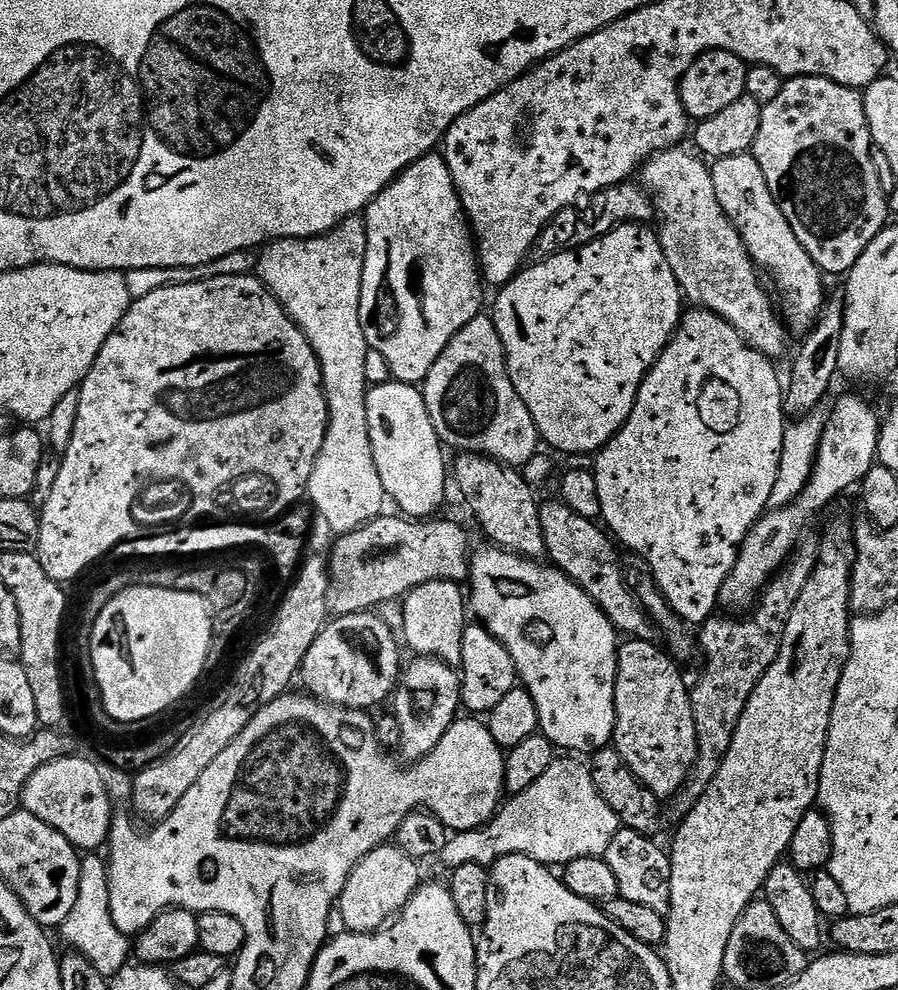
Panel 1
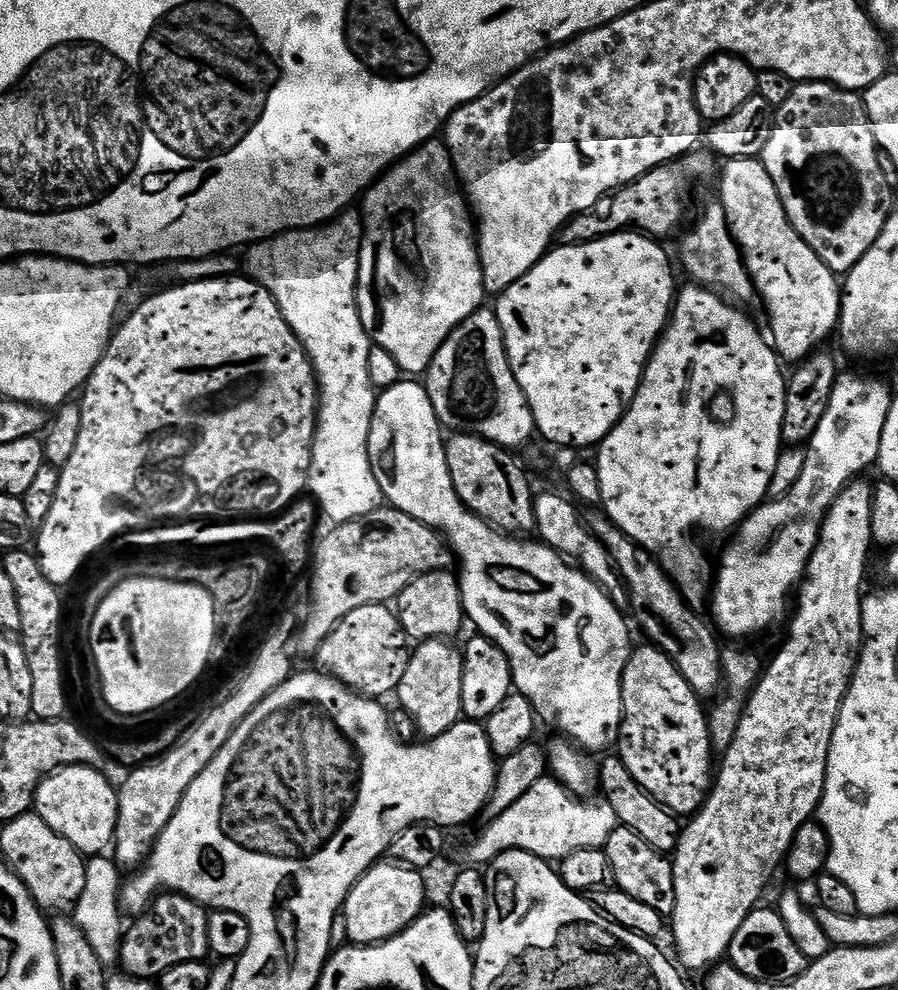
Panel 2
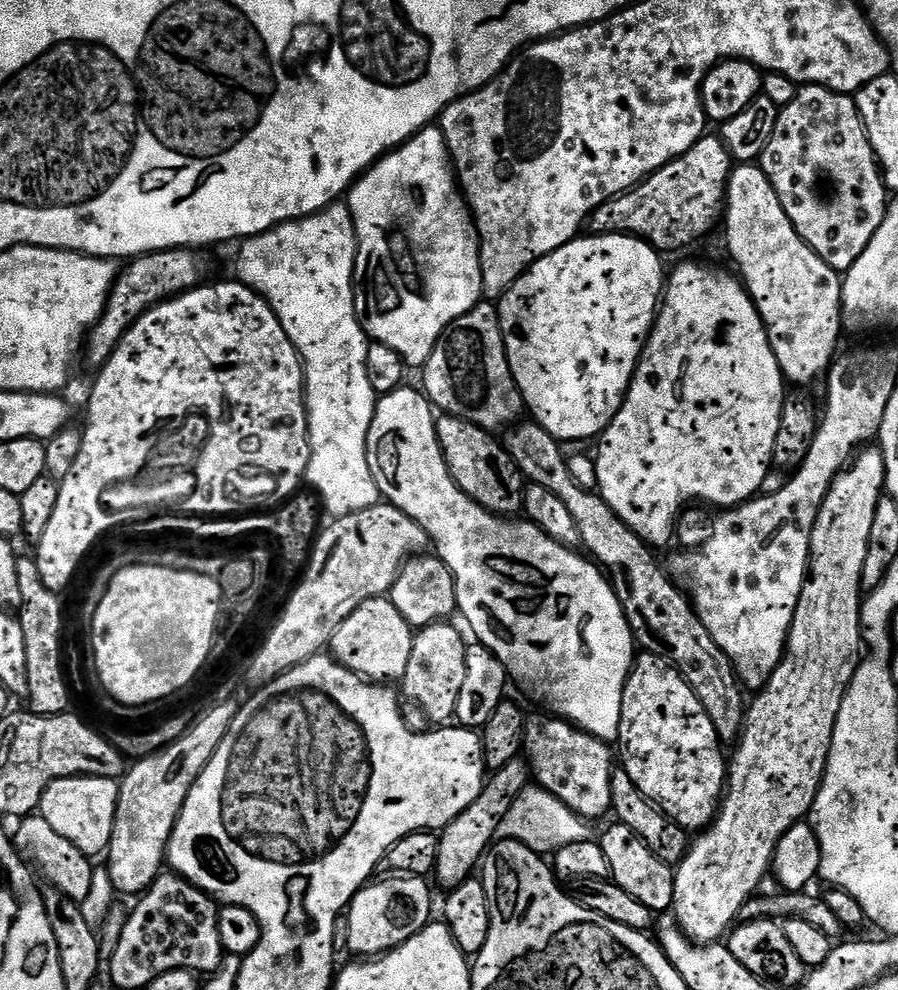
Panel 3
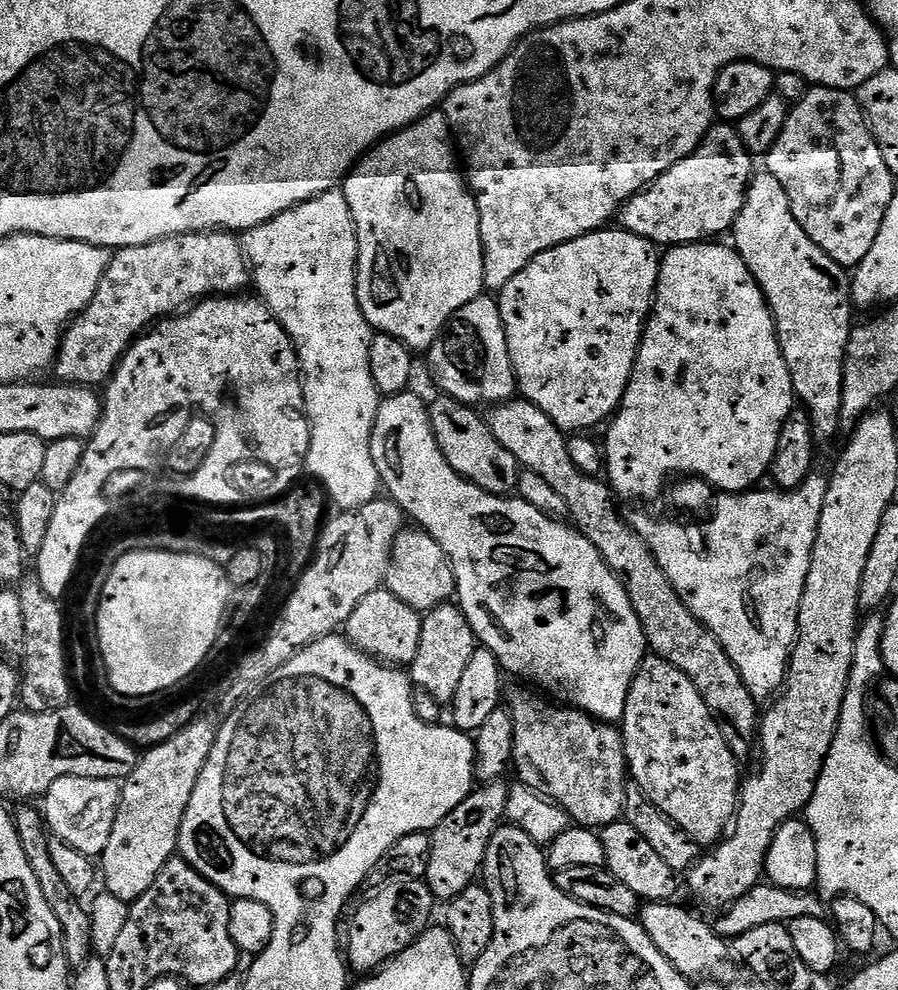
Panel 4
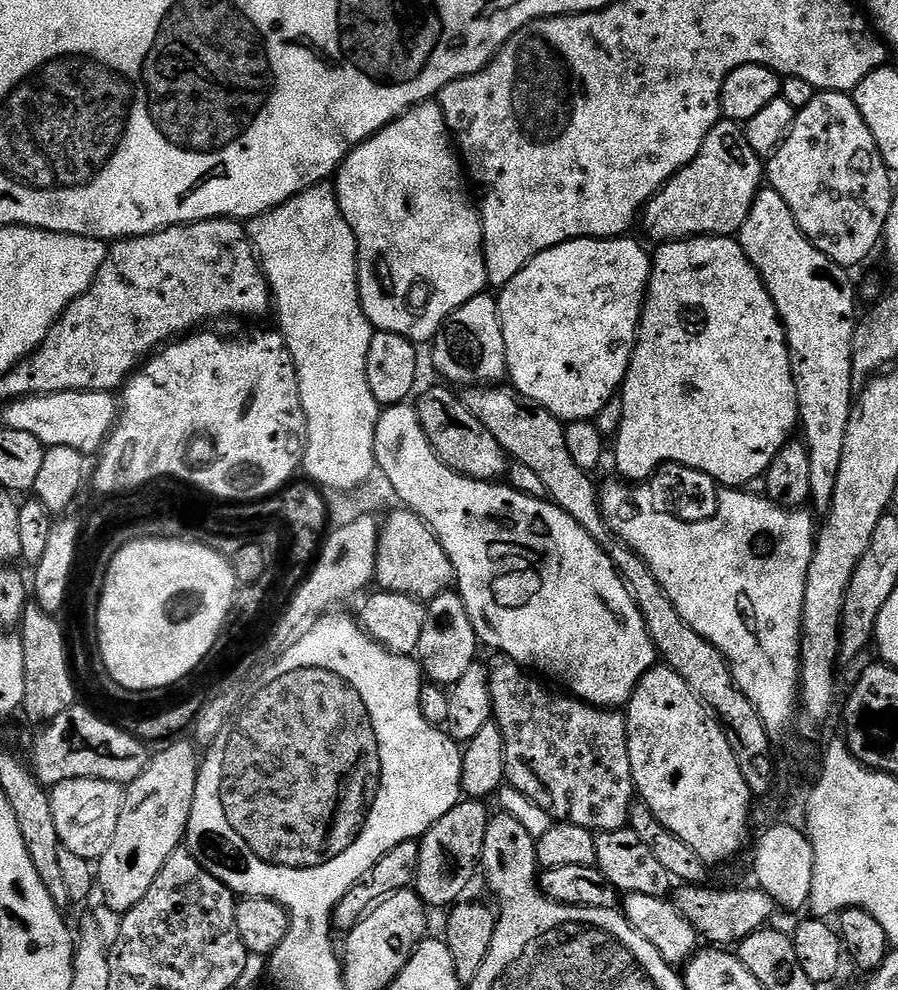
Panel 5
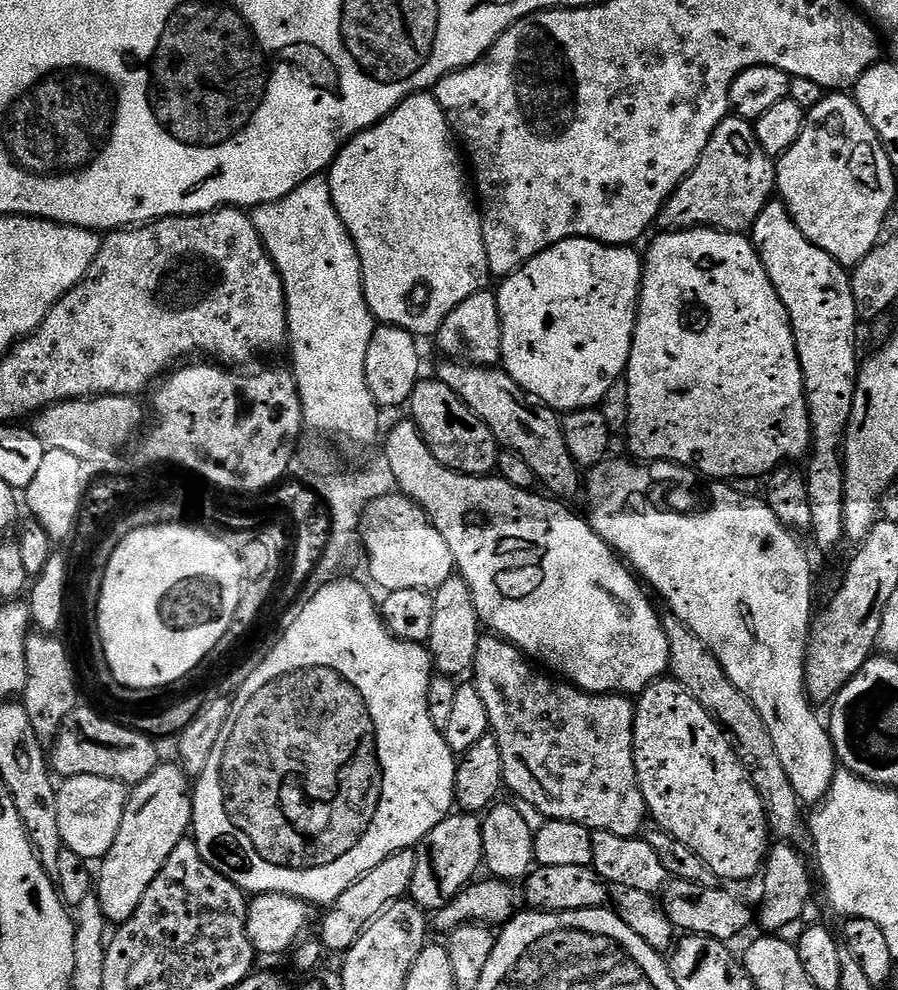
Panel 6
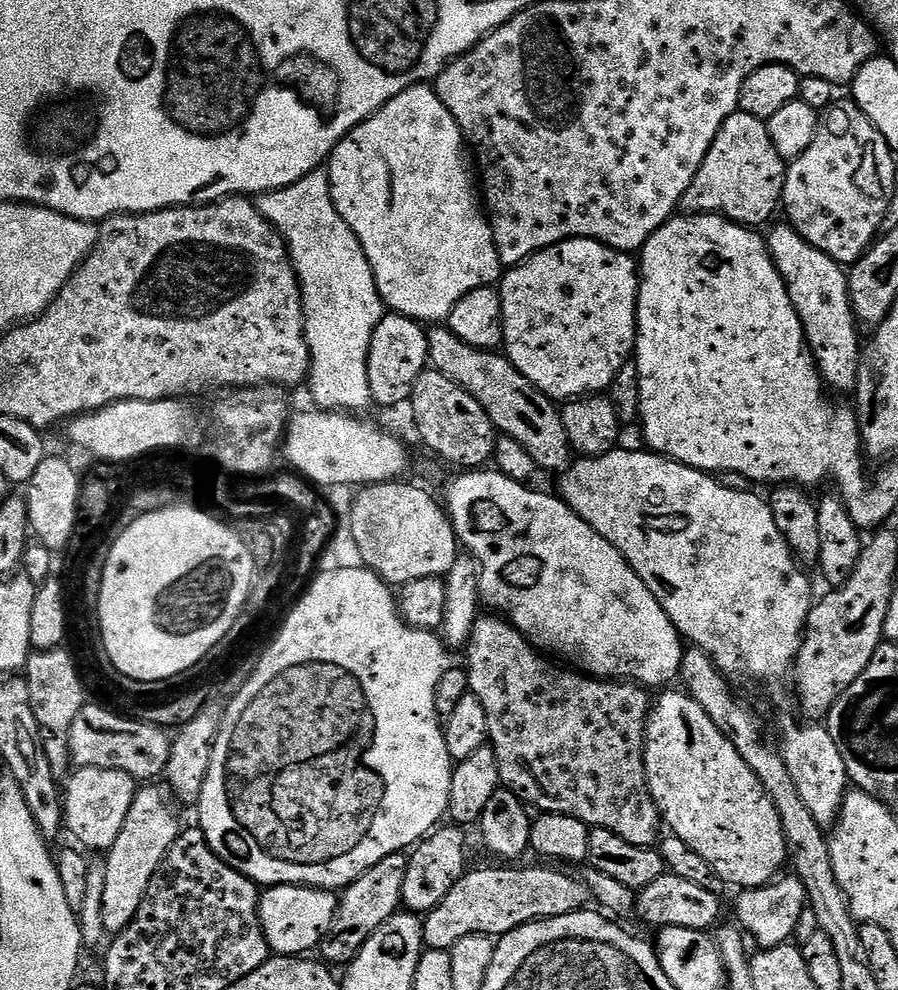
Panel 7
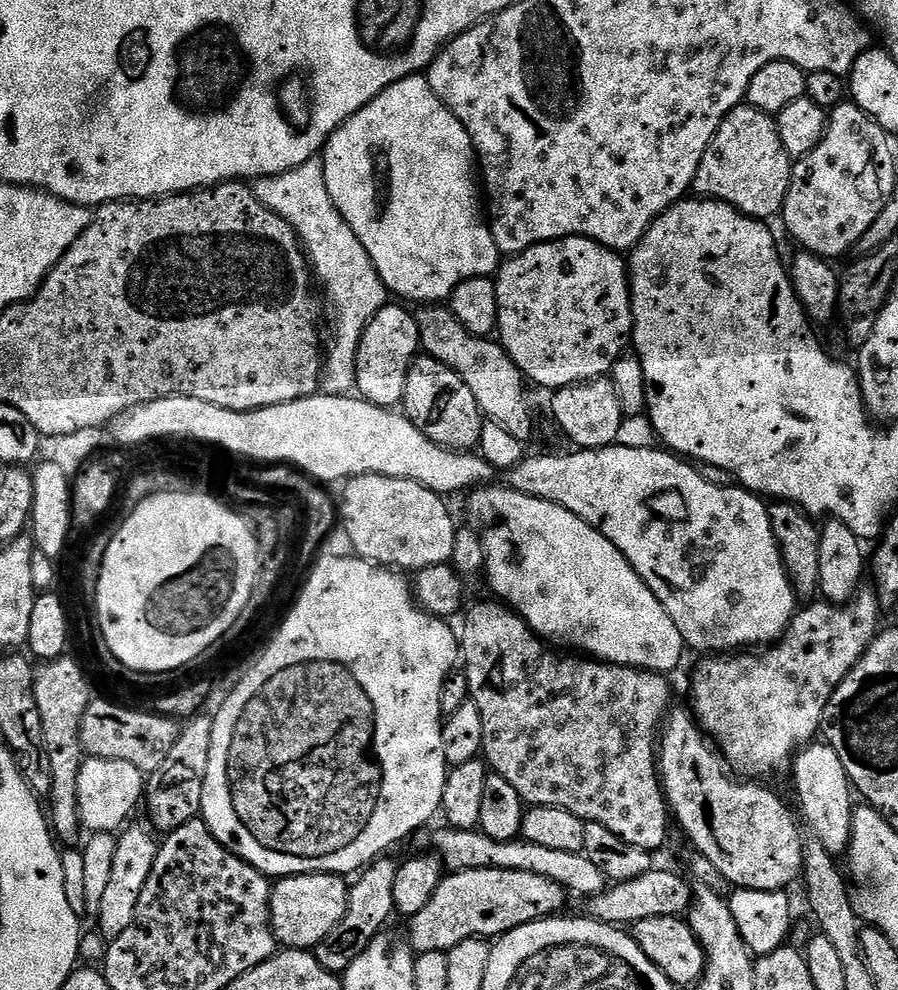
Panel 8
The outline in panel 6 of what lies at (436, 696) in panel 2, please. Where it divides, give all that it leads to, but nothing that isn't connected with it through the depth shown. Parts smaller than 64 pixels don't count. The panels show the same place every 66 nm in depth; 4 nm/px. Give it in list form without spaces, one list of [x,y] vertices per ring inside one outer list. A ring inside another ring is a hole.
[[[454,574],[434,589],[434,622],[430,622],[430,638],[426,641],[428,653],[437,673],[460,678],[476,662],[476,646],[482,635],[480,615],[476,612],[470,586],[463,576]]]

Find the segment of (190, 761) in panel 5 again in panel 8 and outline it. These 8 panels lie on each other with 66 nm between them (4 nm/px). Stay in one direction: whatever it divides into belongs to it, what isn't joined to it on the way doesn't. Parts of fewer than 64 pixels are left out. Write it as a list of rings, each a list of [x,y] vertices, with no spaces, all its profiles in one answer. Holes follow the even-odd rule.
[[[136,824],[133,828],[125,827],[119,833],[114,850],[114,871],[110,873],[110,882],[104,896],[102,906],[94,914],[98,931],[106,941],[118,938],[134,922],[134,910],[138,906],[138,898],[142,894],[142,886],[146,886],[146,878],[150,878],[150,870],[154,866],[154,858],[158,847],[158,836],[151,827]]]

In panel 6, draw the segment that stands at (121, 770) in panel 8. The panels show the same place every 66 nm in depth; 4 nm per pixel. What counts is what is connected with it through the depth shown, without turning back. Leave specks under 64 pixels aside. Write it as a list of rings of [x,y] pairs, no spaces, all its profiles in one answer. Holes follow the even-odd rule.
[[[98,775],[67,777],[57,789],[58,822],[65,847],[86,862],[103,859],[117,837],[129,791],[129,787],[118,780]]]

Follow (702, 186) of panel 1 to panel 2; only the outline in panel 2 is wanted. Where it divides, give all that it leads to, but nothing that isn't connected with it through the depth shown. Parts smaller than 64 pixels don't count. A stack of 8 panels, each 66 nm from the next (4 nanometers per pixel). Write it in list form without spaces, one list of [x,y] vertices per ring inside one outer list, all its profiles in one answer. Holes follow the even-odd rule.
[[[719,202],[706,205],[700,221],[692,229],[690,228],[683,233],[684,241],[680,244],[680,260],[688,271],[687,279],[740,306],[748,306],[744,304],[750,303],[751,300],[755,301],[756,287],[752,285],[740,247],[737,246],[731,230],[728,229],[724,207]]]

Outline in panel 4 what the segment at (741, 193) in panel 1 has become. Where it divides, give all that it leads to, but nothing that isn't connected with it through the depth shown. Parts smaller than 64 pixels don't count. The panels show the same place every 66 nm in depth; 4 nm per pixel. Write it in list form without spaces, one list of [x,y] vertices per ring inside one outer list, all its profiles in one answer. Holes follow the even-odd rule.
[[[766,170],[753,175],[744,195],[744,205],[738,214],[736,224],[730,233],[734,238],[736,253],[746,262],[750,274],[758,282],[768,308],[776,323],[776,337],[782,350],[782,358],[790,370],[792,391],[795,399],[802,403],[803,411],[808,413],[812,432],[817,441],[832,440],[842,421],[842,370],[848,339],[854,327],[852,320],[852,281],[841,264],[835,264],[822,249],[815,244],[798,226],[790,210],[790,202],[778,182]]]

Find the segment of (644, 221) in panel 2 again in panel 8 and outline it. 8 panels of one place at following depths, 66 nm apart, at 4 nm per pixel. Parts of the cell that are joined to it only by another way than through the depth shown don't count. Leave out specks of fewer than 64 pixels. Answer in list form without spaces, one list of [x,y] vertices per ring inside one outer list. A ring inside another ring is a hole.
[[[745,102],[730,110],[722,126],[718,126],[718,134],[714,134],[710,146],[706,146],[706,154],[702,154],[691,191],[705,200],[721,200],[723,204],[734,206],[743,216],[768,222],[771,216],[779,217],[783,213],[786,194],[790,190],[793,163],[793,157],[786,154],[786,146],[782,146],[782,138],[778,138],[775,119]]]

